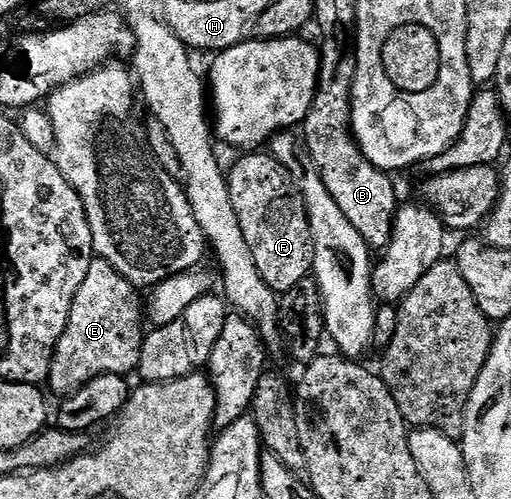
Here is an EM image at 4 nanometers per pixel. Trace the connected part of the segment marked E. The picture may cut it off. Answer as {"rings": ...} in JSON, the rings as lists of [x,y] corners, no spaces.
{"rings":[[[93,258],[90,269],[86,273],[86,281],[78,289],[74,297],[74,305],[70,309],[70,317],[66,329],[56,346],[52,358],[52,367],[48,370],[47,382],[52,383],[56,391],[71,393],[83,383],[89,383],[99,375],[127,376],[128,371],[135,372],[140,366],[140,350],[146,334],[146,311],[142,306],[142,295],[136,284],[122,277],[105,259]]]}

